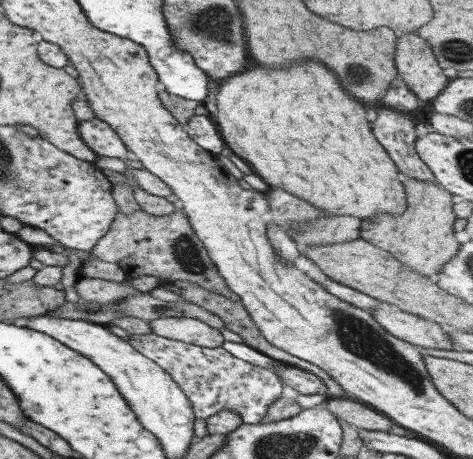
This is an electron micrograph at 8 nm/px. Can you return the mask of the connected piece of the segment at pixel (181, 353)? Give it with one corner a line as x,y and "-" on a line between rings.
154,332
147,335
129,334
129,344
141,355
152,359
159,367
162,367
172,380
183,390
183,393
189,398
195,419
207,419
223,409
236,411
240,415
243,424
258,424
266,416
269,406
279,397
281,397
280,377
269,368
259,367
242,359
237,359
222,347
207,348
198,347
178,340
171,340
160,337

